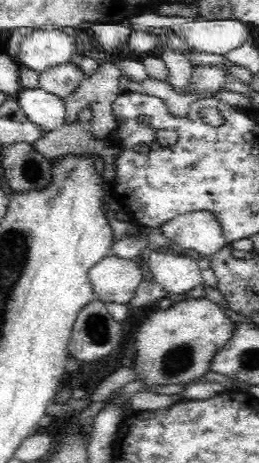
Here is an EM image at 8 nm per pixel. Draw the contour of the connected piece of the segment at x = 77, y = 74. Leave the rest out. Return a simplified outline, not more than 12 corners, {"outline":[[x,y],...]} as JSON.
{"outline":[[69,62],[41,73],[38,87],[65,100],[82,82]]}

